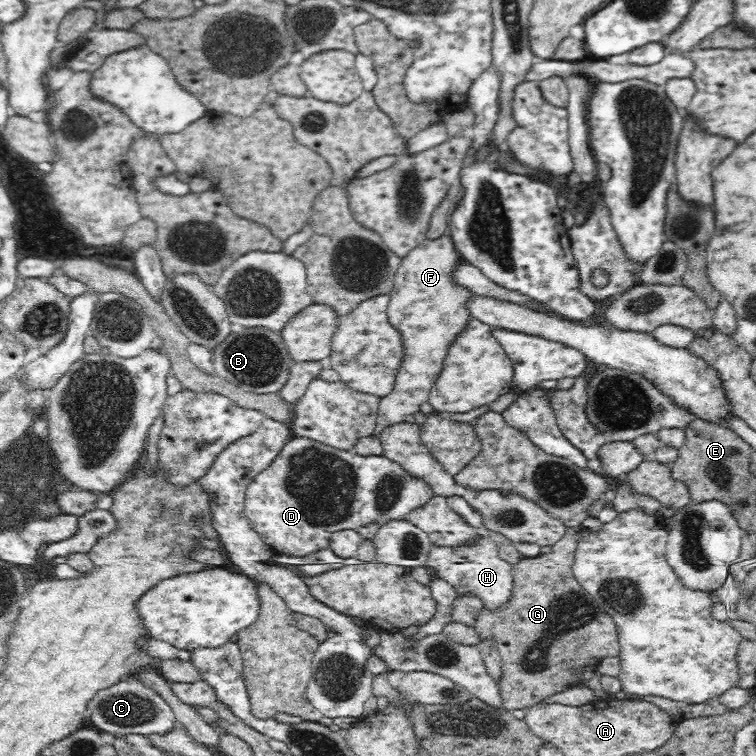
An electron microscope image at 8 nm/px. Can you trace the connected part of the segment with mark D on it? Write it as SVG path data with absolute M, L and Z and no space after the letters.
M292 435L272 465L248 485L244 514L249 526L269 546L270 553L308 556L330 547L336 556L349 559L356 556L357 546L363 541L357 531L360 527L367 524L383 525L392 519L406 519L432 496L433 490L428 483L418 477L412 478L400 464L384 456L359 456L353 451L334 448L312 438Z

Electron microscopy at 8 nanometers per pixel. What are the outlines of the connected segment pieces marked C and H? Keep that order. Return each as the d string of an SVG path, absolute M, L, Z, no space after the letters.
M134 678L118 682L110 688L100 690L88 702L88 718L94 726L98 726L100 732L106 731L114 736L139 734L168 734L172 729L178 728L179 724L169 705L159 693L153 692L143 681L138 682Z
M485 533L478 540L472 540L472 544L460 544L459 547L432 544L427 566L435 569L437 576L452 585L460 597L476 596L488 608L505 605L511 595L513 565L500 559L495 543Z

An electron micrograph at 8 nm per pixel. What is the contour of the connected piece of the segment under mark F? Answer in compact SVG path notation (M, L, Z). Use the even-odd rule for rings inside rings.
M447 234L438 240L424 240L397 268L394 288L389 292L387 318L400 332L405 352L392 392L379 397L377 423L373 430L375 437L388 426L404 422L406 416L418 412L424 402L429 402L430 389L442 370L452 340L467 328L472 318L467 303L473 292L452 280L452 272L461 261Z

